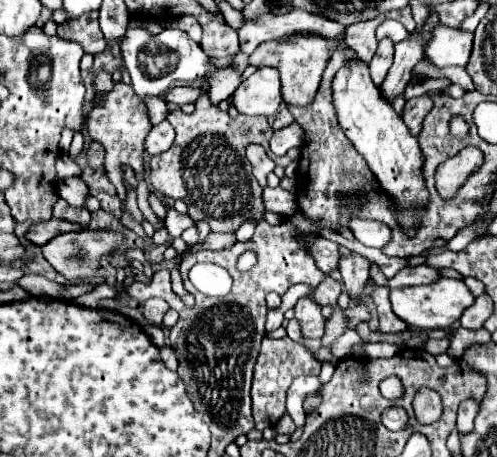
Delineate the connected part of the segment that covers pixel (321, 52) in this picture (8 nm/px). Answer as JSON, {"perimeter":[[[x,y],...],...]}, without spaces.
{"perimeter":[[[297,33],[297,37],[283,37],[279,41],[267,41],[261,43],[253,55],[249,57],[251,65],[265,65],[265,67],[275,67],[281,77],[281,87],[283,87],[283,101],[289,105],[311,105],[315,99],[315,93],[321,83],[321,75],[327,67],[331,45],[325,41],[325,37],[309,37],[309,33]]]}

